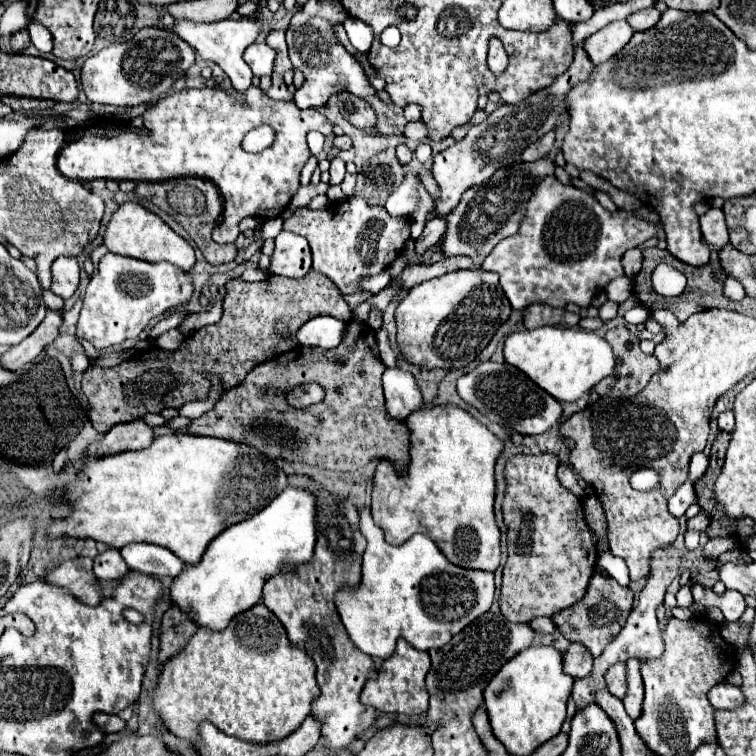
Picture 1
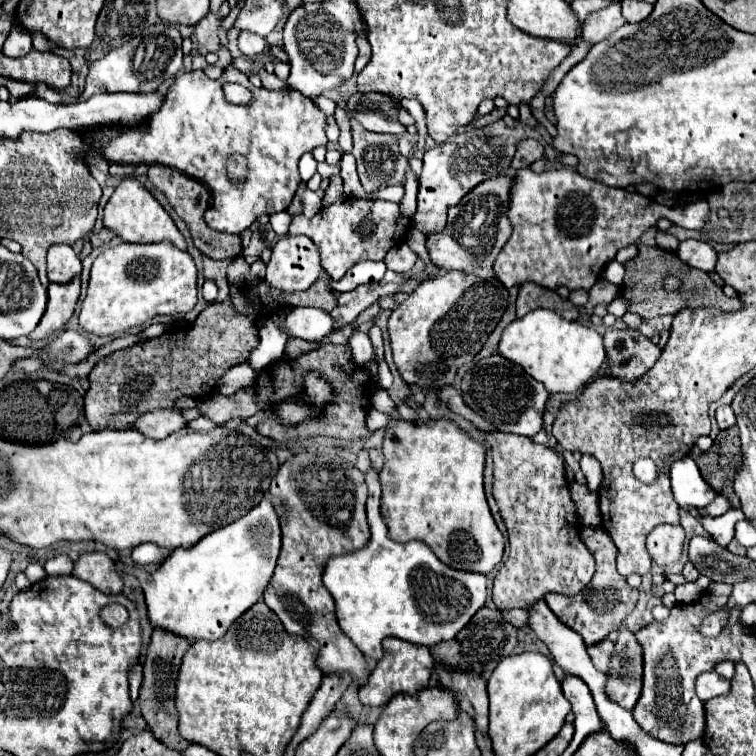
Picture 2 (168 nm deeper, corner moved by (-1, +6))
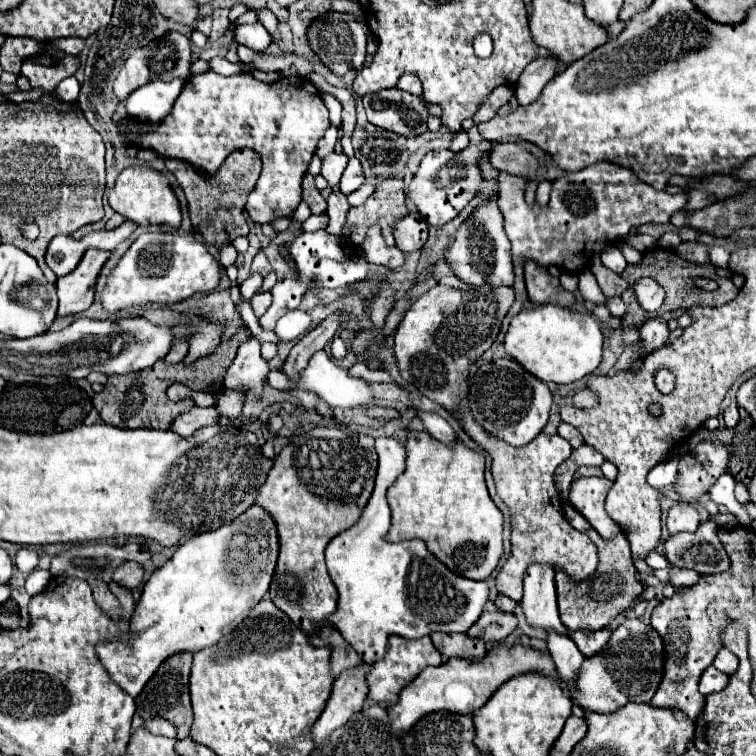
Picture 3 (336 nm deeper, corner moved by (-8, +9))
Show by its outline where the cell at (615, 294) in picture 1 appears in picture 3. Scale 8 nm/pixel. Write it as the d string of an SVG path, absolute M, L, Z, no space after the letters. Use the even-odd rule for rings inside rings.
M608 245L604 251L602 251L602 263L610 269L610 271L614 271L614 273L622 273L624 269L626 269L626 259L624 259L624 255L622 255L622 251L618 249L618 247L614 247L614 245Z

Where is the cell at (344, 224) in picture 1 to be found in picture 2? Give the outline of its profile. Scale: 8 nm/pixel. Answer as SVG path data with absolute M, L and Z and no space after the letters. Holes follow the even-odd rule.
M347 198L333 206L321 208L313 218L303 214L295 216L289 226L289 234L309 236L321 252L321 266L333 280L339 280L351 266L363 260L383 260L393 246L405 240L407 228L409 220L401 218L399 204L385 200L367 202L359 198Z

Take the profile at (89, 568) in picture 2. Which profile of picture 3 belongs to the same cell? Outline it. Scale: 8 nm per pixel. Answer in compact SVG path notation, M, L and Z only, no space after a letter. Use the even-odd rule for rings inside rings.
M124 561L124 563L120 563L120 569L116 569L114 575L112 575L112 579L114 579L118 585L126 587L126 589L138 587L140 581L142 581L142 577L144 577L144 571L142 571L142 567L140 567L138 563L134 563L134 561Z

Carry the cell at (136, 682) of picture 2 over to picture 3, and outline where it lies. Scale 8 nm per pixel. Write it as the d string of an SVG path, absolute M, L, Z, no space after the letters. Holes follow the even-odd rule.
M252 505L236 523L228 523L216 531L200 533L184 541L176 553L158 567L152 577L146 581L142 597L136 605L136 611L130 621L130 635L122 641L104 641L96 649L100 659L112 679L120 683L124 691L136 697L154 671L160 667L162 659L182 653L182 651L200 651L204 647L216 645L224 635L228 635L240 621L254 609L254 605L264 597L270 587L274 567L278 559L278 527L260 505Z

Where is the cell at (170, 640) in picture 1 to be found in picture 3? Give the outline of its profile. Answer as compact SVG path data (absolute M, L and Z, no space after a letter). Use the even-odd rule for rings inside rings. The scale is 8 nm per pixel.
M190 651L176 653L176 655L168 657L158 667L158 671L152 675L152 679L146 683L142 693L136 697L136 713L142 719L162 717L162 719L170 721L178 729L176 739L186 739L190 733L190 725L192 725L192 707L190 707L190 697L188 697L190 665L192 665L192 653Z

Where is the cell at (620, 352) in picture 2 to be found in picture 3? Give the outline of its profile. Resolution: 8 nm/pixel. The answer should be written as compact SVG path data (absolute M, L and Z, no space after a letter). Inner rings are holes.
M650 319L646 321L640 329L640 359L660 347L666 345L668 341L668 327L660 319Z

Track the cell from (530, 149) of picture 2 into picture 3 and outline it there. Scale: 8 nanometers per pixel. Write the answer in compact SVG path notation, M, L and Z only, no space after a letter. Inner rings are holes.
M498 143L498 145L494 145L488 161L498 171L508 171L512 175L534 173L540 167L538 157L532 155L530 151L526 151L518 143Z

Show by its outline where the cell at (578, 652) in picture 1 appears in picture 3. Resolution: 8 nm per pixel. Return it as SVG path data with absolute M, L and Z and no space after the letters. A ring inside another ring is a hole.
M536 563L528 567L524 575L524 597L520 601L520 607L530 627L568 635L568 629L558 615L554 571L550 567L542 567Z

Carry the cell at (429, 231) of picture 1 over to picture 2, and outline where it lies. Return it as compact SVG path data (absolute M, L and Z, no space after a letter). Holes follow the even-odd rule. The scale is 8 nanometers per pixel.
M406 243L393 246L385 256L385 264L387 268L391 268L393 272L409 272L415 265L418 257L409 248Z

